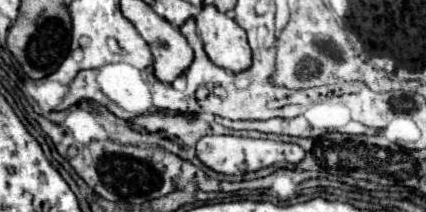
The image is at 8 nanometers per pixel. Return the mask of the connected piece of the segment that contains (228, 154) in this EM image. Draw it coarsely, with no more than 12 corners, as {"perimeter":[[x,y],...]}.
{"perimeter":[[206,135],[196,153],[204,165],[244,175],[274,163],[300,163],[296,143]]}

